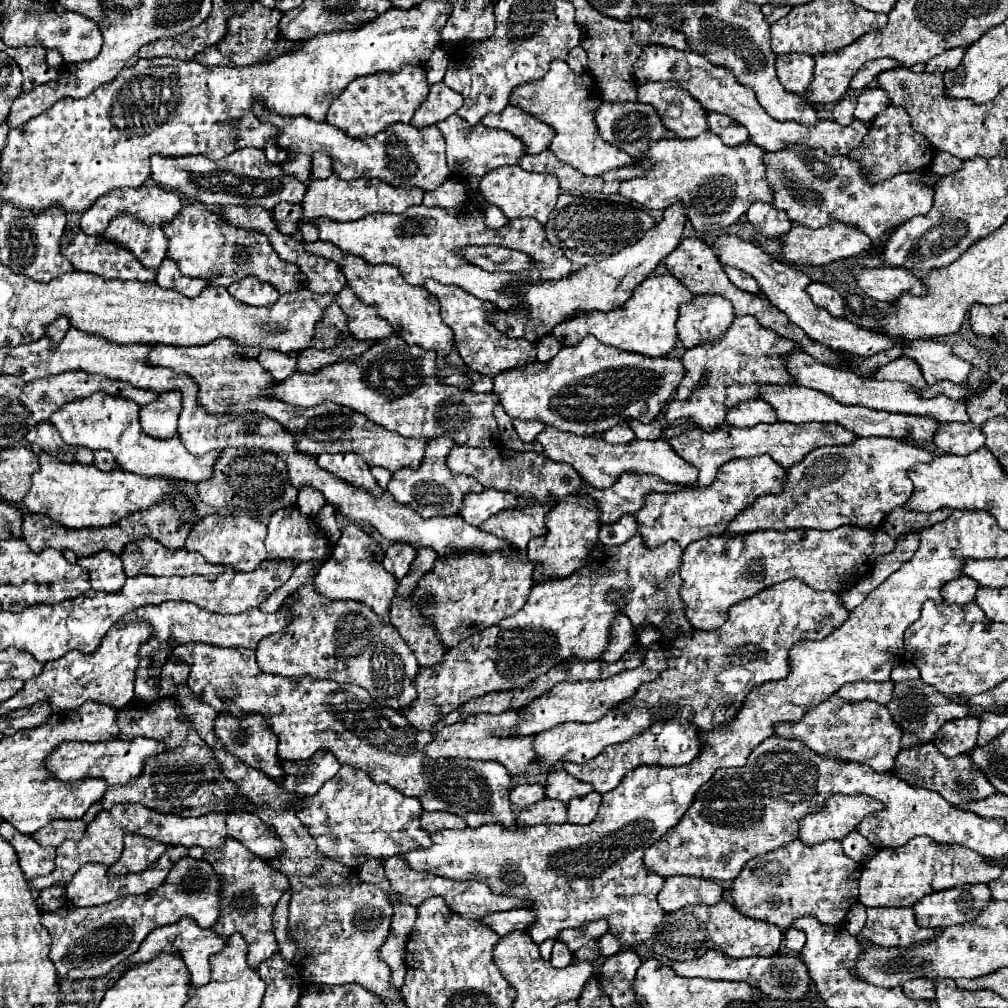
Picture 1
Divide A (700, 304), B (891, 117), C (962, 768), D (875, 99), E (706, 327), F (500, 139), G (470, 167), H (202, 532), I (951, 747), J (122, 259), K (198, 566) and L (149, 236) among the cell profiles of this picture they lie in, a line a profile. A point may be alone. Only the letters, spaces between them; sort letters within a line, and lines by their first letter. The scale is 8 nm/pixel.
A E
B
C
D
F G
H
I
J
K
L

